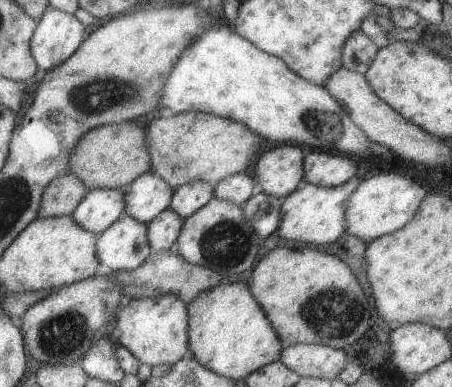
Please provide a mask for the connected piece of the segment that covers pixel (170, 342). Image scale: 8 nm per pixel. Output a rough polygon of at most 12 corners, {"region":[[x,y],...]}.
{"region":[[177,295],[129,299],[119,343],[141,363],[175,365],[189,351]]}

